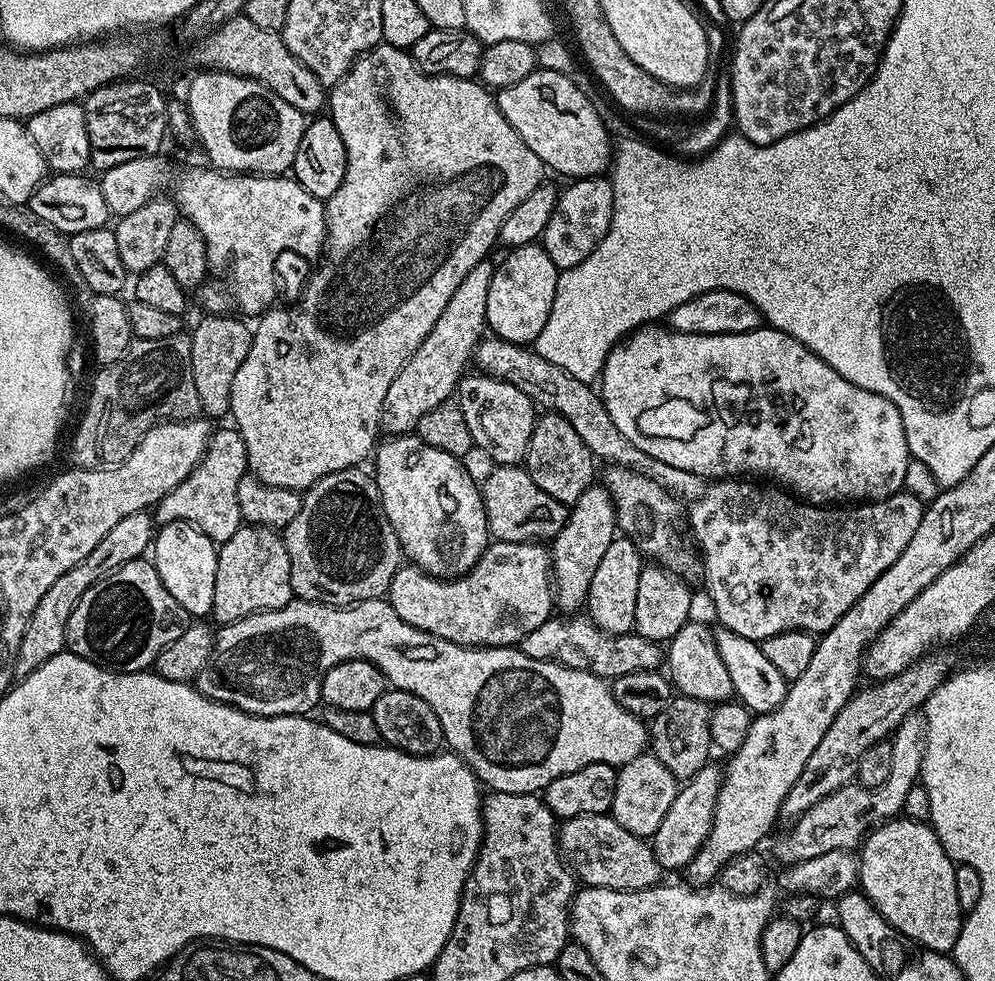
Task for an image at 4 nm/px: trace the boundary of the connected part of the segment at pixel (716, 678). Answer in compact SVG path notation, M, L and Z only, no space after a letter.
M684 623L682 630L678 630L678 634L674 634L674 638L667 641L666 672L673 689L679 695L698 698L709 706L733 699L734 682L730 678L730 670L726 670L726 662L722 662L722 654L718 654L713 629L708 629L704 624Z

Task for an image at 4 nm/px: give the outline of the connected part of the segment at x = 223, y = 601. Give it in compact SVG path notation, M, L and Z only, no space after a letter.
M244 524L218 548L218 574L214 574L214 606L211 619L217 625L232 624L256 612L269 612L294 599L290 586L290 554L283 535L275 528Z

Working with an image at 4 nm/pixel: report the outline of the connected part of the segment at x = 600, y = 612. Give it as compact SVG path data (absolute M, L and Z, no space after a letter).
M623 534L617 535L606 554L602 554L602 562L598 562L598 570L594 570L594 579L590 581L586 612L596 627L612 636L626 636L635 629L634 610L641 569L642 557L634 542Z

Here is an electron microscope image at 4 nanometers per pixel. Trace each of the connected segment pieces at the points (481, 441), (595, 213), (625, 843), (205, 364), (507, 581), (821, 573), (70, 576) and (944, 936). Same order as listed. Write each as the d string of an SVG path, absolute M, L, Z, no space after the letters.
M476 370L465 375L458 385L458 399L462 406L462 415L466 418L466 427L470 429L470 438L477 449L481 448L496 466L516 466L528 455L530 438L538 419L537 405L510 382L495 380Z
M576 178L568 189L560 192L560 198L554 206L554 214L550 214L550 222L546 222L546 230L542 237L542 247L550 254L550 262L554 262L557 270L573 268L578 262L586 262L590 254L606 238L610 230L610 222L614 214L614 190L608 178Z
M582 814L563 821L558 828L560 855L581 885L589 888L609 888L637 892L654 888L662 880L658 858L654 858L651 843L645 837L630 834L611 814Z
M208 314L203 318L205 320L190 332L194 387L198 389L200 411L205 417L227 417L230 412L230 386L234 386L234 374L238 374L238 366L246 362L253 329L249 325L247 328L243 319L235 320L232 314Z
M492 542L476 565L455 580L440 580L415 566L400 567L390 582L386 599L402 622L438 638L469 644L471 648L510 648L519 645L530 630L538 630L542 622L554 615L552 557L540 542Z
M725 478L709 483L703 494L691 505L692 513L689 511L686 516L691 535L702 553L704 580L706 585L708 584L708 596L712 599L713 606L716 607L716 616L720 619L719 627L729 628L734 634L740 634L742 638L750 638L757 642L783 632L810 632L813 634L829 632L838 622L838 618L842 618L842 614L846 614L846 610L850 610L850 606L854 606L854 602L858 602L858 598L862 598L862 594L866 594L866 590L870 590L872 583L883 572L890 570L890 566L894 566L894 562L898 562L902 550L906 550L910 538L914 538L914 530L918 530L918 522L922 522L922 514L926 507L925 501L918 499L917 496L906 490L898 491L884 500L860 502L855 506L821 506L809 504L779 487L763 488L760 484L763 483L753 482L748 478Z
M145 510L122 518L122 522L117 522L107 532L106 538L102 538L102 542L98 542L98 546L94 546L94 550L90 550L90 554L86 554L82 562L78 562L78 566L70 566L70 570L66 570L66 574L62 574L58 582L54 582L54 586L50 586L50 590L42 594L42 602L38 602L26 626L26 634L22 634L22 642L18 646L14 669L17 677L28 676L34 670L38 670L42 662L65 651L66 626L74 606L78 606L78 598L82 598L82 594L86 594L86 590L90 590L90 586L96 580L109 576L111 572L118 570L126 562L141 559L151 549L157 531L158 528L151 511Z
M893 818L876 825L865 835L858 848L860 865L859 891L866 899L906 938L935 952L951 953L958 942L960 927L964 924L965 913L958 902L955 872L957 865L948 857L936 832L927 823L907 818Z

